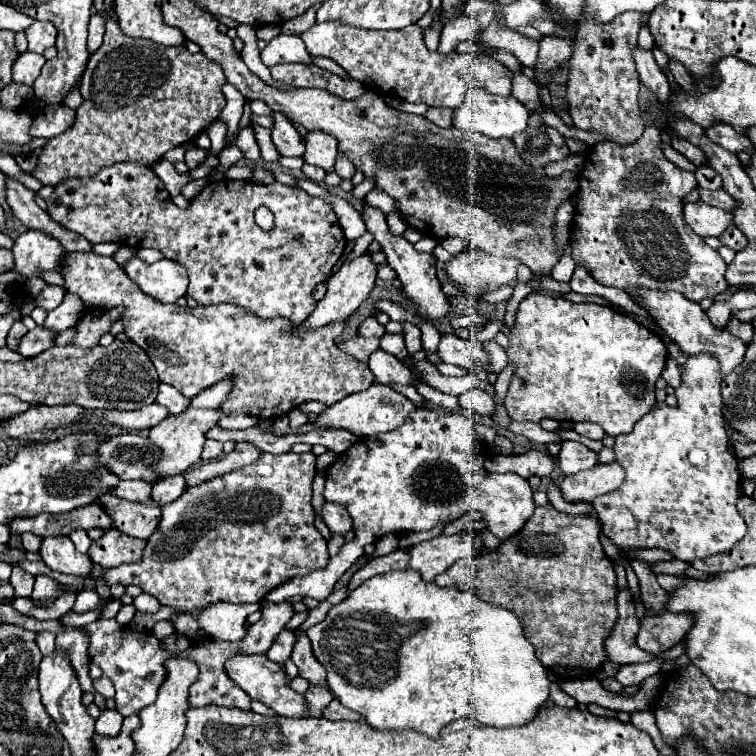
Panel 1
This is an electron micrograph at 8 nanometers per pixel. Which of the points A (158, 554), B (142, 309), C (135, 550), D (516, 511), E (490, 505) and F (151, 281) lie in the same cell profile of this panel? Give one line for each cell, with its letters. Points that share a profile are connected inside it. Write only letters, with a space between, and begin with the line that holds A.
A
B
C
D E
F

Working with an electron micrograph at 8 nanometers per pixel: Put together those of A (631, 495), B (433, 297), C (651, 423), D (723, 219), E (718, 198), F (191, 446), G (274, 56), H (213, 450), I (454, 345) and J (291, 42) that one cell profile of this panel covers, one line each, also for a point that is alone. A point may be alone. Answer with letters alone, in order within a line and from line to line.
A C
B
D
E
F
G J
H
I

